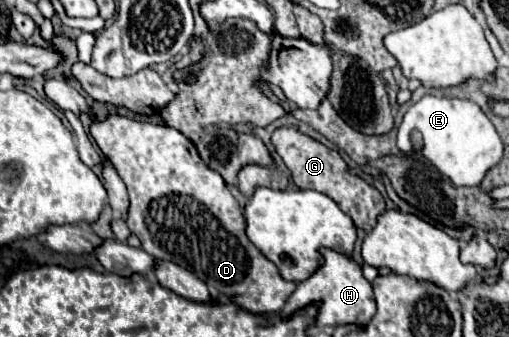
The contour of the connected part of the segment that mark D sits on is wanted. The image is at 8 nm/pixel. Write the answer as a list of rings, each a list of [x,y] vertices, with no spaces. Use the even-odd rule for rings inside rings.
[[[109,115],[105,121],[93,121],[89,131],[127,185],[127,227],[139,237],[143,251],[155,259],[173,261],[191,273],[197,273],[197,277],[209,285],[211,295],[231,297],[251,313],[277,313],[283,309],[297,283],[285,281],[277,265],[273,265],[273,261],[269,261],[245,237],[245,221],[241,221],[241,207],[237,207],[239,203],[227,189],[223,177],[201,161],[195,145],[181,131],[167,125],[135,121],[123,115]]]

